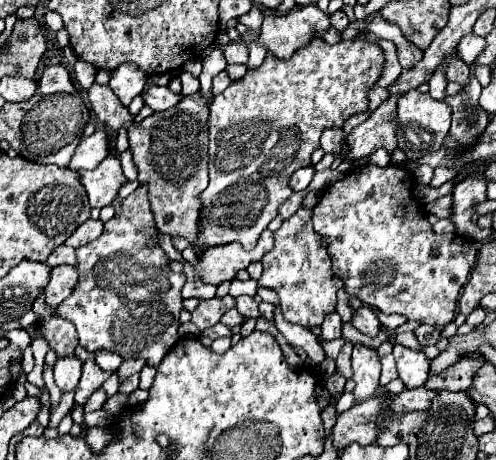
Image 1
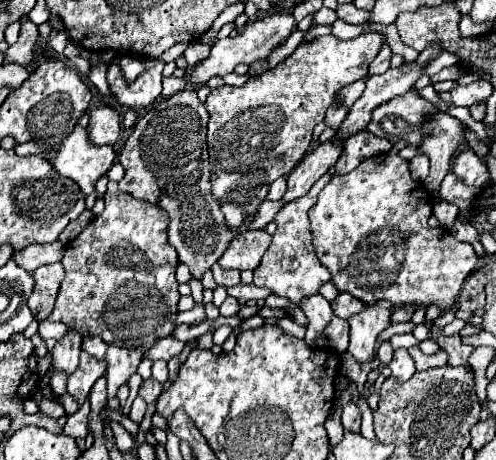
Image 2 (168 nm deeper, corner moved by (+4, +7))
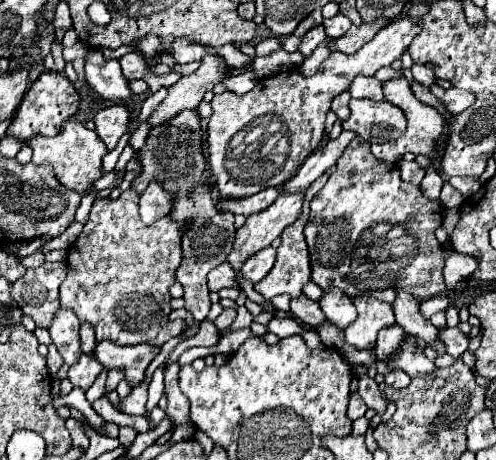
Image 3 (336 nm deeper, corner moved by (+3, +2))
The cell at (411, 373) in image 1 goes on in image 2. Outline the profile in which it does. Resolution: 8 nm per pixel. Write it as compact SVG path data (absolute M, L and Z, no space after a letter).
M395 349L395 355L393 355L393 361L389 363L389 369L391 369L393 377L397 377L399 381L407 381L415 373L415 361L411 359L407 349Z

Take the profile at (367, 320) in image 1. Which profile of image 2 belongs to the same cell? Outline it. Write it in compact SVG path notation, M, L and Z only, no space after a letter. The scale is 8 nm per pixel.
M339 293L339 297L335 301L331 301L331 307L333 307L333 311L335 311L337 317L349 319L349 317L357 315L365 307L365 303L359 301L359 299L355 299L349 293Z

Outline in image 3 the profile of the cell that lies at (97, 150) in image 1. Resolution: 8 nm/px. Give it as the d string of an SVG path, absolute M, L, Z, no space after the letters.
M124 102L104 106L96 112L96 116L94 116L96 134L106 144L108 150L112 150L116 146L120 136L126 132L130 120L132 120L132 112L128 110L128 104L124 104Z

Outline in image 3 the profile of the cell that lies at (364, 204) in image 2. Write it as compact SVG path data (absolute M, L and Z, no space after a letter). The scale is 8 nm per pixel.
M356 136L338 158L336 172L330 174L326 186L310 202L310 218L306 222L304 236L310 252L312 282L318 284L322 290L336 286L348 298L372 296L388 304L394 302L394 296L400 290L420 300L446 294L446 284L442 276L442 246L434 236L440 220L440 204L436 200L424 198L418 186L404 182L396 164L376 160L370 152L370 144Z

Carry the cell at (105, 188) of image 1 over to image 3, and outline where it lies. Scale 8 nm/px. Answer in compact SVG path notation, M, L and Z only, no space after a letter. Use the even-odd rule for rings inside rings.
M68 120L62 124L62 130L54 136L54 138L32 138L26 142L32 150L34 150L34 156L32 156L32 162L34 164L52 164L54 170L56 170L56 178L60 180L60 184L64 184L66 188L70 188L68 184L74 184L70 190L76 190L78 194L82 194L88 186L92 186L94 180L100 178L100 166L102 166L102 156L108 152L106 146L100 142L98 134L84 128L84 124L80 122L74 122L74 120ZM80 136L80 138L78 138ZM70 168L74 168L74 172L70 172ZM68 170L68 172L66 172ZM62 172L68 174L66 182L62 178ZM80 172L80 174L78 174ZM74 176L74 178L72 178Z

